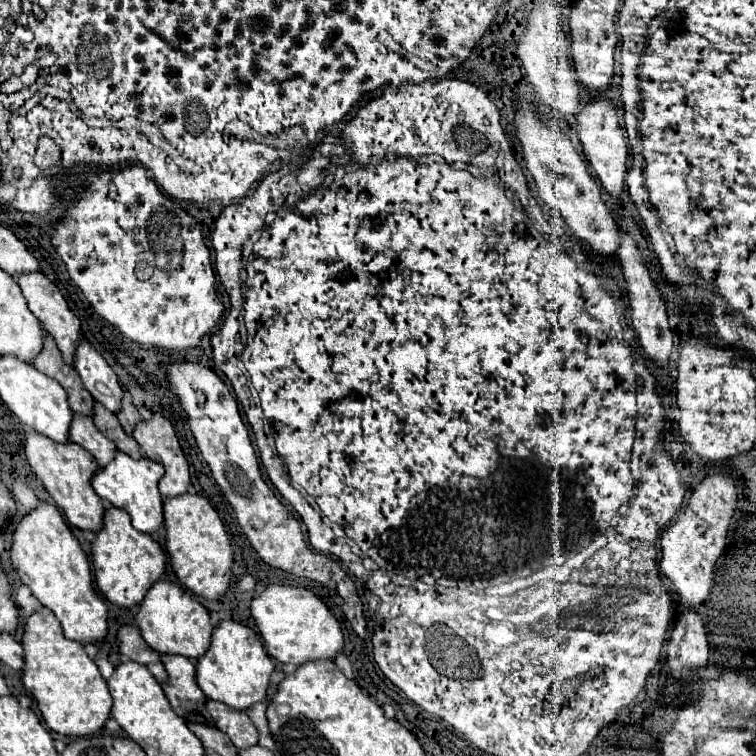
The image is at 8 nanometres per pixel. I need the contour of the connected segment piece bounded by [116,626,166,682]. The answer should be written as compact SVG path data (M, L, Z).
M120 626L116 638L120 644L118 650L122 656L126 656L138 664L144 664L158 682L166 680L166 670L160 662L160 654L144 642L144 638L140 636L140 630L136 626Z

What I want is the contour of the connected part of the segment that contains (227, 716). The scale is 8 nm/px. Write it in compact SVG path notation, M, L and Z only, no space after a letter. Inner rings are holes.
M206 698L206 710L212 716L216 728L224 732L236 748L254 746L258 742L258 732L246 712L230 710L230 706L224 702L214 702L210 698Z

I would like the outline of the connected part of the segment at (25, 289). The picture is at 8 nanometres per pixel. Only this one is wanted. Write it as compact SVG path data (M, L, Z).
M36 270L36 272L24 272L24 274L18 274L16 278L24 298L28 300L28 308L32 310L32 314L40 320L42 328L54 336L62 356L66 358L68 364L72 364L72 358L74 358L74 348L78 344L78 338L80 338L80 320L72 314L72 310L68 308L64 296L60 294L60 290L46 278L44 272Z

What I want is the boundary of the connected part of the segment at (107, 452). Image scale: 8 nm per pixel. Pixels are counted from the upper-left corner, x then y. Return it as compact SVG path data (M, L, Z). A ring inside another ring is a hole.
M74 414L72 416L70 440L84 446L98 460L100 466L106 466L106 462L110 462L110 458L116 450L114 442L110 442L102 432L98 432L92 418L84 416L84 414Z

